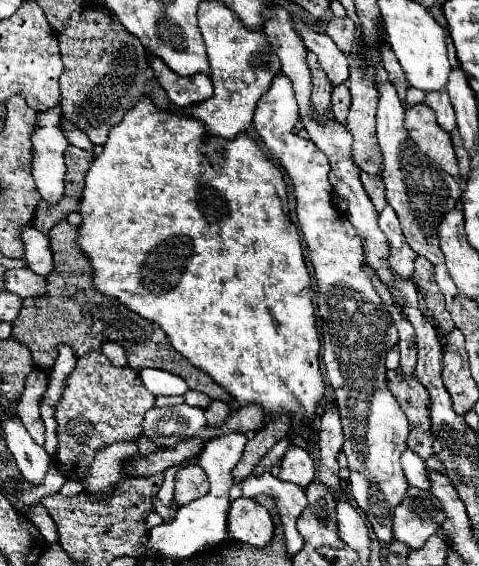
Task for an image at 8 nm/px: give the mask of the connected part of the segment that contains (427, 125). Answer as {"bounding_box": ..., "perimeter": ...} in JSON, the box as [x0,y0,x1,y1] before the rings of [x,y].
{"bounding_box":[406,103,458,177],"perimeter":[[[424,103],[406,109],[406,129],[410,131],[412,141],[420,147],[424,155],[436,161],[448,175],[458,177],[458,161],[454,155],[454,147],[450,141],[450,133],[446,133],[438,121],[434,111]]]}

